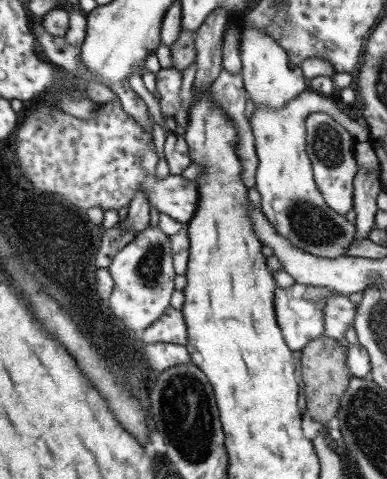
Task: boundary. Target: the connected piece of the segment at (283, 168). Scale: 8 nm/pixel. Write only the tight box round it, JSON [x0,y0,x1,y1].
[248,89,368,258]

